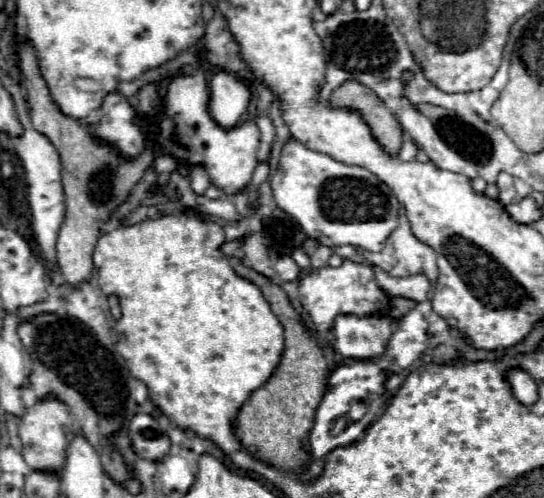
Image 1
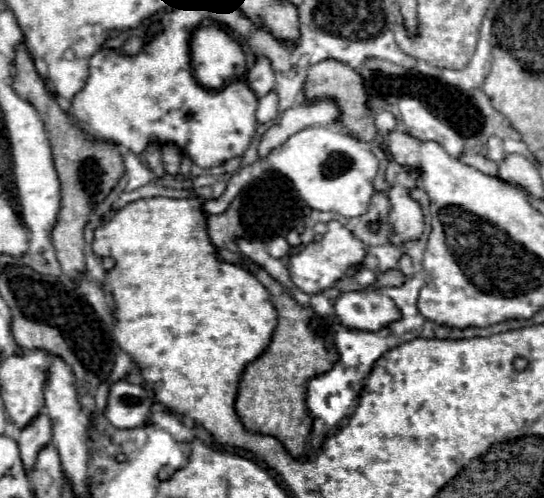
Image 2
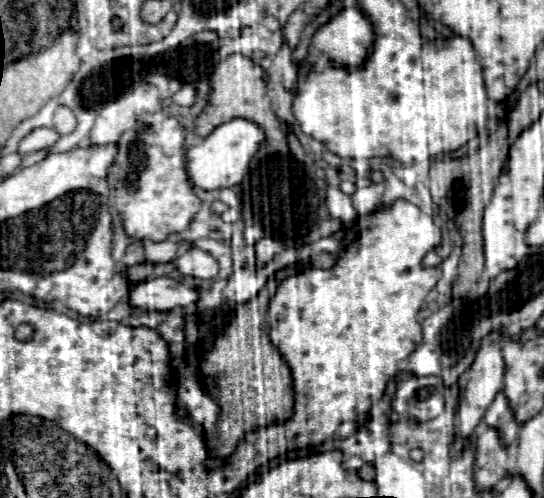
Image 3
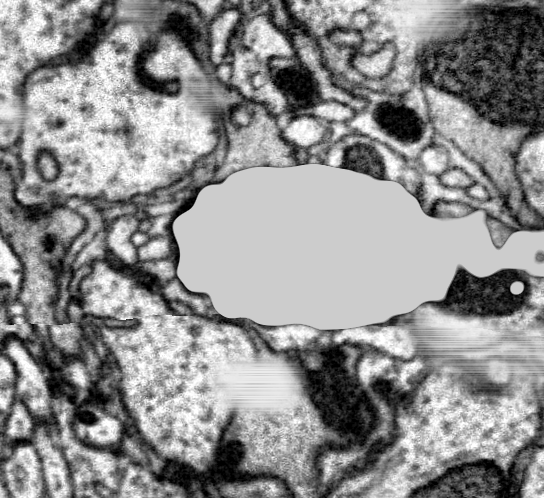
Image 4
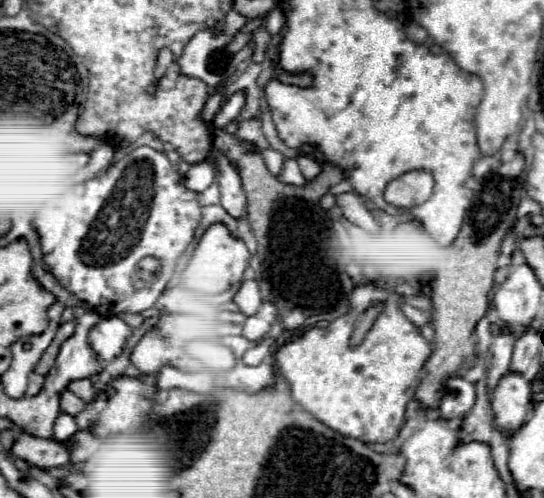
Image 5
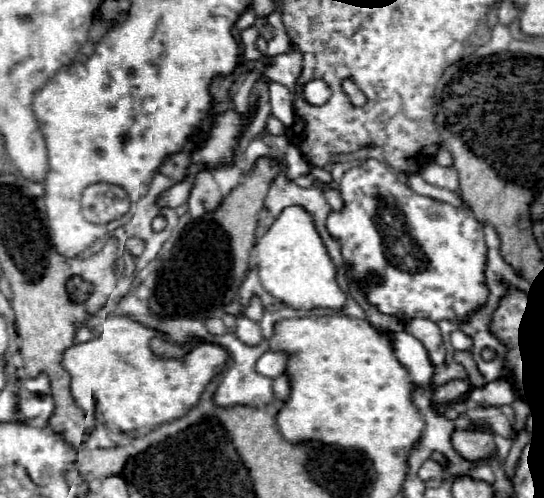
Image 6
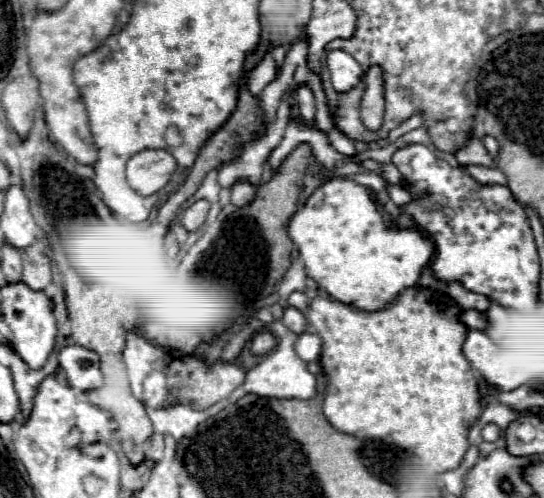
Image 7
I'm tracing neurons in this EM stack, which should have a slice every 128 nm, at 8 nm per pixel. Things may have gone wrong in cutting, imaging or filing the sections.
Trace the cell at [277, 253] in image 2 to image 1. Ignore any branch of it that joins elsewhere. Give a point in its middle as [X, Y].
[289, 271]

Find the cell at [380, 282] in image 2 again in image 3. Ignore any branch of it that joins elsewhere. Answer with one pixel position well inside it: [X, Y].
[140, 271]

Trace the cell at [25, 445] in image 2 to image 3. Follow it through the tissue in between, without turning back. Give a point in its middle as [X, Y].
[500, 416]

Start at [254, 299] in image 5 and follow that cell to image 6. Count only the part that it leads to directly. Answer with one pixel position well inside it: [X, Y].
[255, 311]

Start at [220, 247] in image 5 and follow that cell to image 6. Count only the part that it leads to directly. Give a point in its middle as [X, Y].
[295, 267]

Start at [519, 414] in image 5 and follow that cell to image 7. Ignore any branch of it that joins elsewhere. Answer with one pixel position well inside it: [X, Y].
[29, 314]

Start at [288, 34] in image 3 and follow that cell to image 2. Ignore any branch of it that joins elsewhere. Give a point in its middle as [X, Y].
[261, 78]

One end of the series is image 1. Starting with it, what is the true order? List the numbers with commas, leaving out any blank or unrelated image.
1, 2, 3, 4, 5, 6, 7

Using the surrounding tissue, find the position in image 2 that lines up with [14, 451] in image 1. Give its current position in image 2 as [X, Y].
[4, 425]

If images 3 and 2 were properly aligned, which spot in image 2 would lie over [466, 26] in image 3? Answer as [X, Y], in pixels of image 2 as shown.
[100, 23]

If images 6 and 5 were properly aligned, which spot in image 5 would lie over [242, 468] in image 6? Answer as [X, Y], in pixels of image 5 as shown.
[254, 468]

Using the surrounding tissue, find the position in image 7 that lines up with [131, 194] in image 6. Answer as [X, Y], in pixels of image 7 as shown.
[173, 161]

